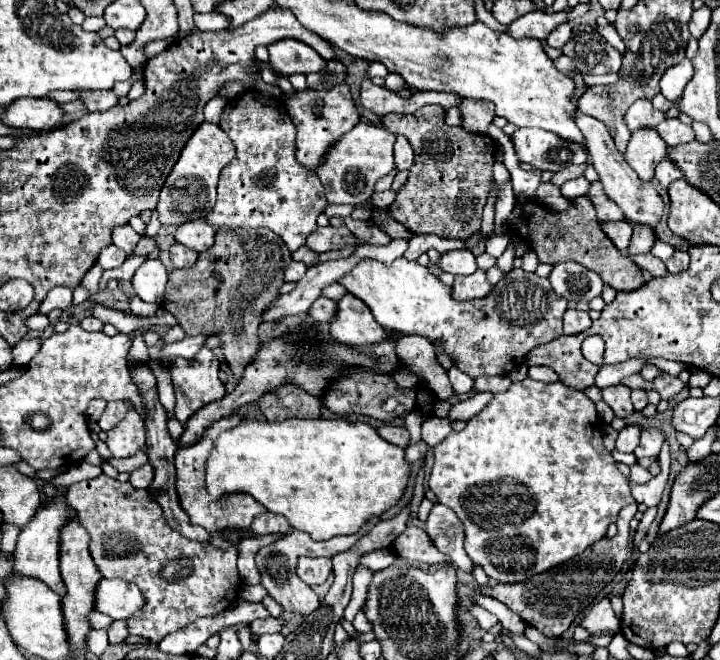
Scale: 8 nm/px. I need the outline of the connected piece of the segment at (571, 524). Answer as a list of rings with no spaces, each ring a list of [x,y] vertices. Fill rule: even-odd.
[[[525,378],[523,382],[511,384],[509,390],[495,394],[493,400],[467,422],[465,430],[451,432],[443,442],[439,442],[433,448],[435,464],[433,464],[433,472],[429,476],[429,488],[435,492],[435,496],[441,504],[451,508],[459,516],[459,520],[465,526],[465,550],[475,564],[483,566],[483,570],[489,578],[495,578],[499,582],[521,582],[521,580],[527,580],[535,574],[541,574],[541,572],[553,568],[555,564],[561,564],[573,556],[579,556],[587,546],[591,546],[593,542],[597,542],[605,536],[607,526],[617,520],[617,514],[623,506],[635,502],[631,496],[627,478],[617,470],[617,462],[613,460],[611,452],[603,446],[603,434],[601,434],[597,422],[599,422],[599,418],[595,412],[595,404],[583,392],[569,388],[561,382],[547,384],[547,382],[537,382],[533,378]]]

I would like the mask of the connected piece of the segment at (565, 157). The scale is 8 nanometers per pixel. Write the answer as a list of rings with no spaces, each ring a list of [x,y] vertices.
[[[519,128],[513,134],[515,152],[521,162],[539,170],[559,172],[573,164],[587,162],[587,152],[577,142],[565,142],[541,128]]]

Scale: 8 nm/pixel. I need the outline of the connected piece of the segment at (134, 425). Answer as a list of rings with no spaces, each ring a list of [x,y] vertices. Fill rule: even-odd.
[[[130,408],[125,418],[107,432],[107,446],[113,458],[133,456],[145,442],[145,422]]]

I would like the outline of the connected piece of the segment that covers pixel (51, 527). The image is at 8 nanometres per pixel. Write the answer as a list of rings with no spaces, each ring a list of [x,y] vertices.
[[[63,496],[51,498],[47,502],[47,506],[39,508],[35,518],[21,530],[19,542],[17,542],[17,548],[15,548],[13,574],[39,578],[41,582],[51,586],[51,590],[55,590],[55,594],[59,594],[61,598],[65,594],[65,586],[63,586],[63,580],[61,580],[61,574],[59,574],[59,534],[61,534],[63,524],[71,516],[75,516],[75,510],[65,502]]]

